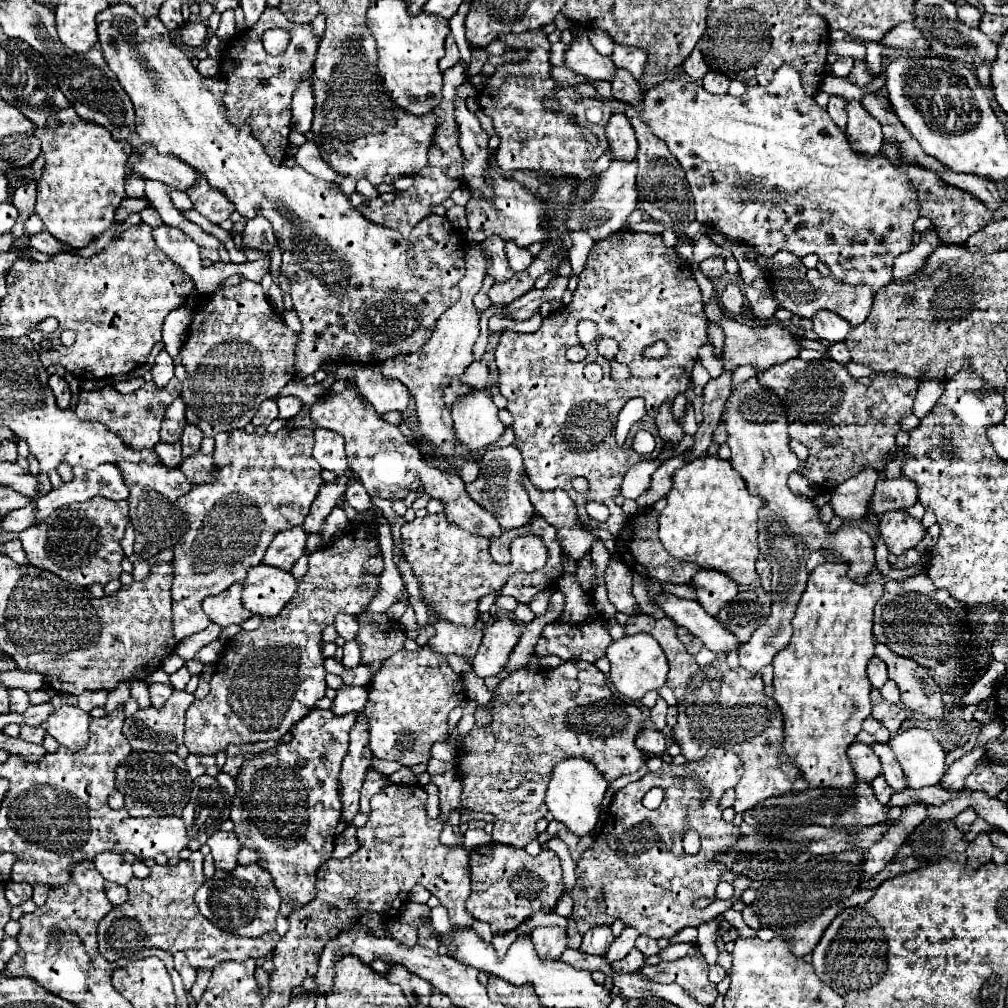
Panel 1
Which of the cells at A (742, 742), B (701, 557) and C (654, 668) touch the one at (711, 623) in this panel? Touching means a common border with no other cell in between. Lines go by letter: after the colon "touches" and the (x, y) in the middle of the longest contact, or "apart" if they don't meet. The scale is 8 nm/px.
A: touches (672, 620)
B: apart
C: apart

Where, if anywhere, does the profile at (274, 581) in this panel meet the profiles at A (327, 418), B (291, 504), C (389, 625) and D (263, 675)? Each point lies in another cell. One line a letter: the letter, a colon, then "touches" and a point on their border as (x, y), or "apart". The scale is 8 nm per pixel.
A: apart
B: touches (249, 568)
C: apart
D: touches (286, 603)

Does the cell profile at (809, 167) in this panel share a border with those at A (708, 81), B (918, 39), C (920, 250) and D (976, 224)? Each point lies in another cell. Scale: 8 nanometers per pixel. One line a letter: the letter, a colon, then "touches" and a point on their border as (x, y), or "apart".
A: touches (710, 91)
B: apart
C: touches (895, 258)
D: touches (907, 177)

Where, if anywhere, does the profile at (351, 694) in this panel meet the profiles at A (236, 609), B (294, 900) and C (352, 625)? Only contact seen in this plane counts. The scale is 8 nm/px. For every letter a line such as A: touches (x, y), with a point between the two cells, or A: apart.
A: apart
B: touches (342, 714)
C: apart

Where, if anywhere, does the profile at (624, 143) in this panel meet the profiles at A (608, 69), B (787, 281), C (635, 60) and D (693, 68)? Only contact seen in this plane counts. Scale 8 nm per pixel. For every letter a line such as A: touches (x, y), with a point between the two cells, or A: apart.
A: apart
B: apart
C: apart
D: apart

